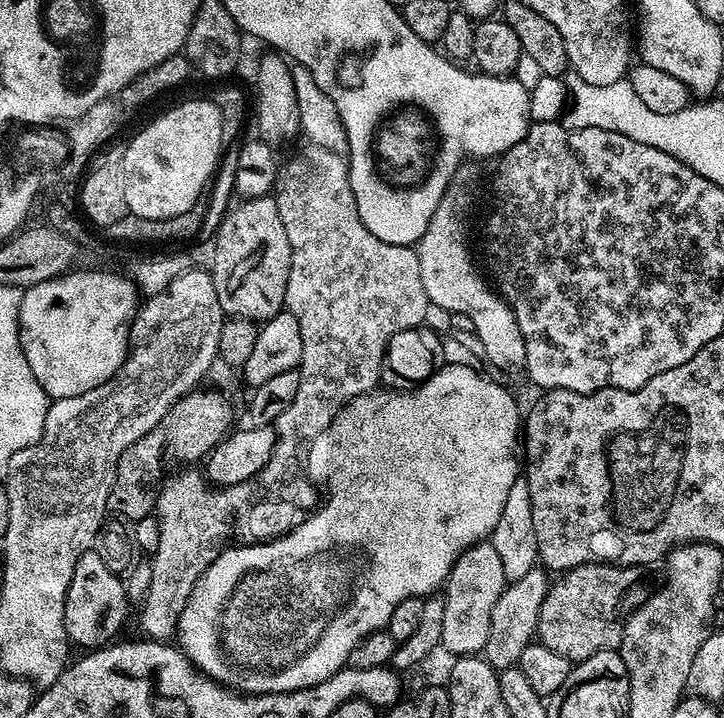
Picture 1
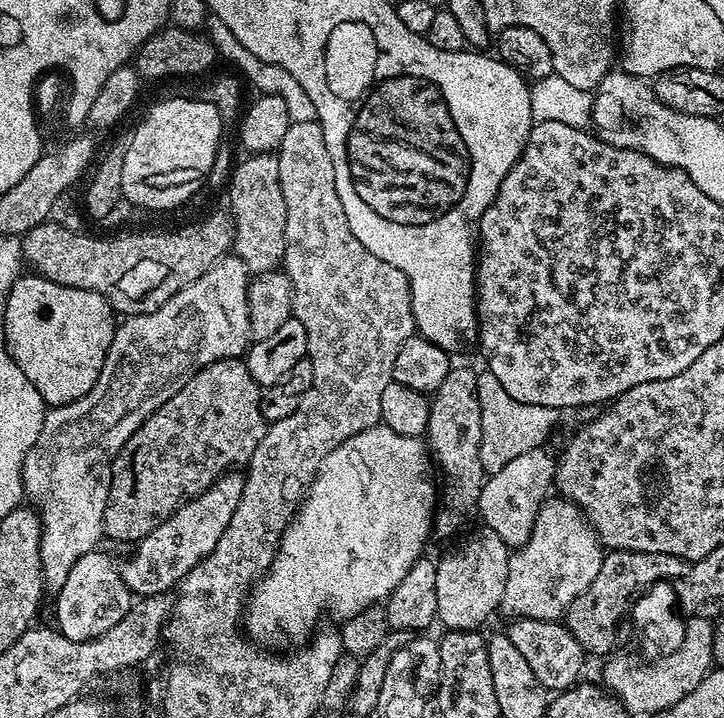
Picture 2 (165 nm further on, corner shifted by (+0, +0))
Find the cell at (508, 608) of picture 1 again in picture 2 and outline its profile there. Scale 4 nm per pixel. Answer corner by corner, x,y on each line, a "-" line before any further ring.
559,494
553,495
541,504
530,538
511,553
509,577
499,611
518,620
559,621
570,602
594,582
598,570
602,570
605,555
604,545
579,506

